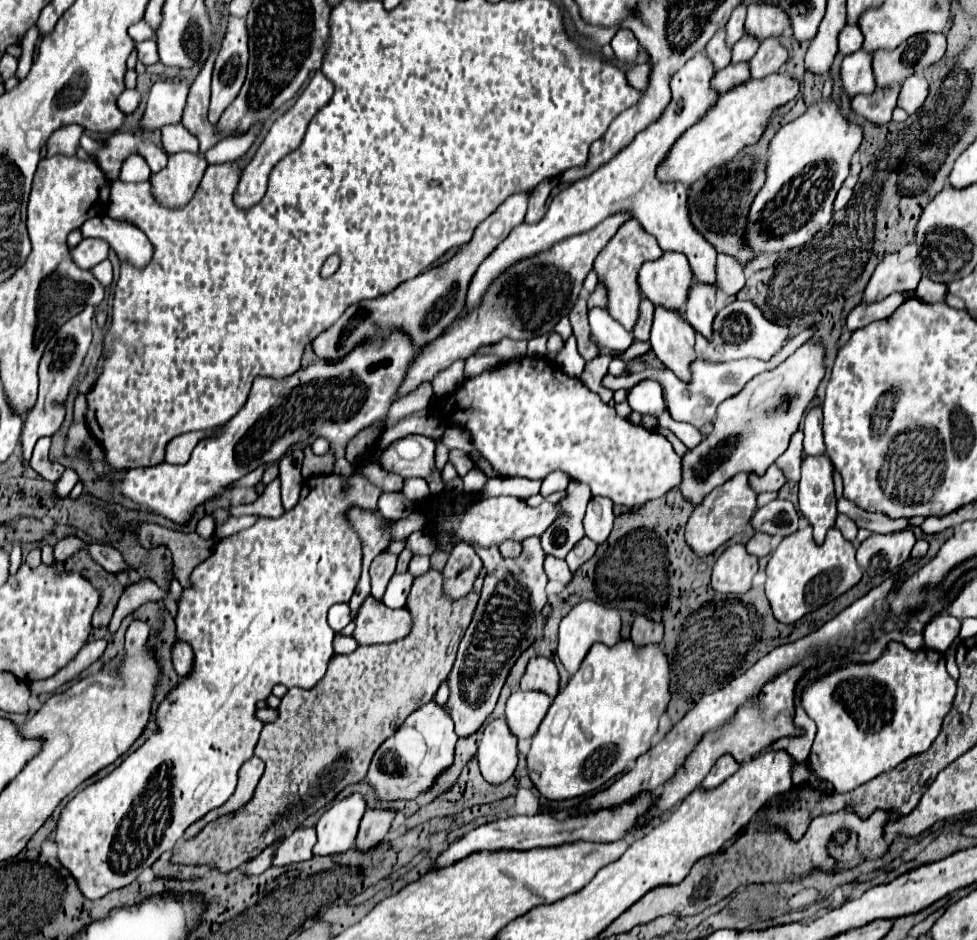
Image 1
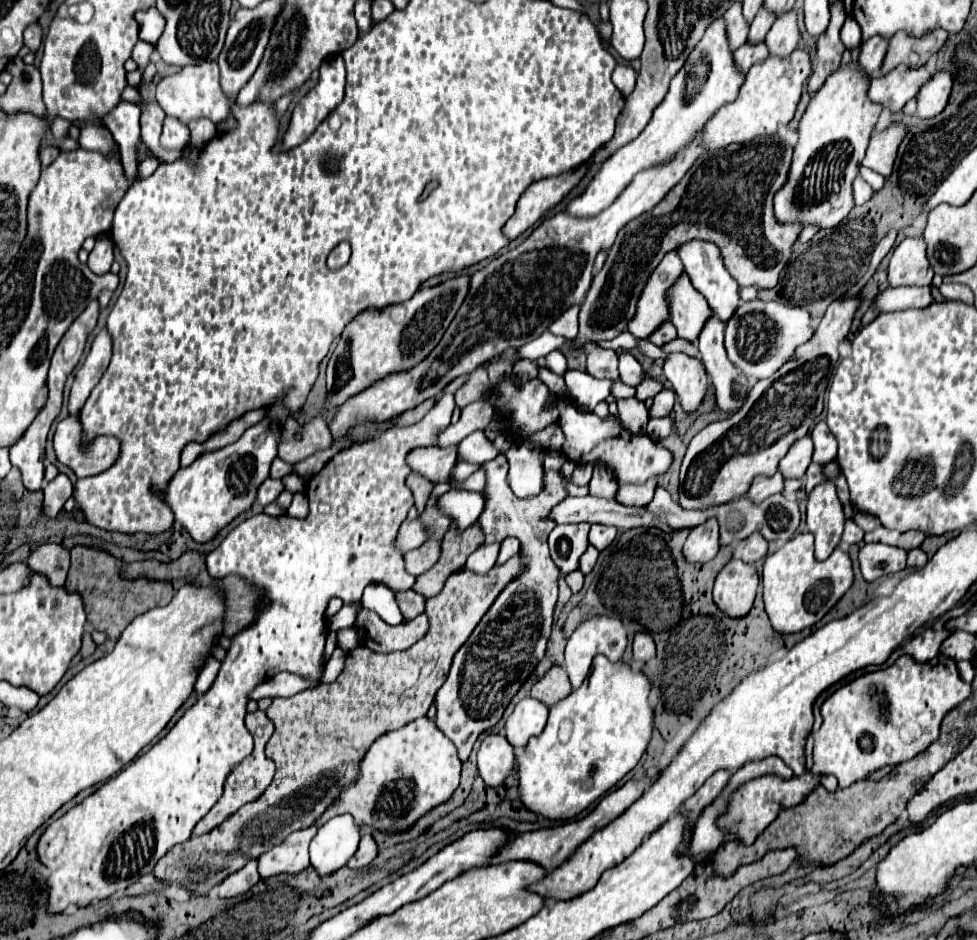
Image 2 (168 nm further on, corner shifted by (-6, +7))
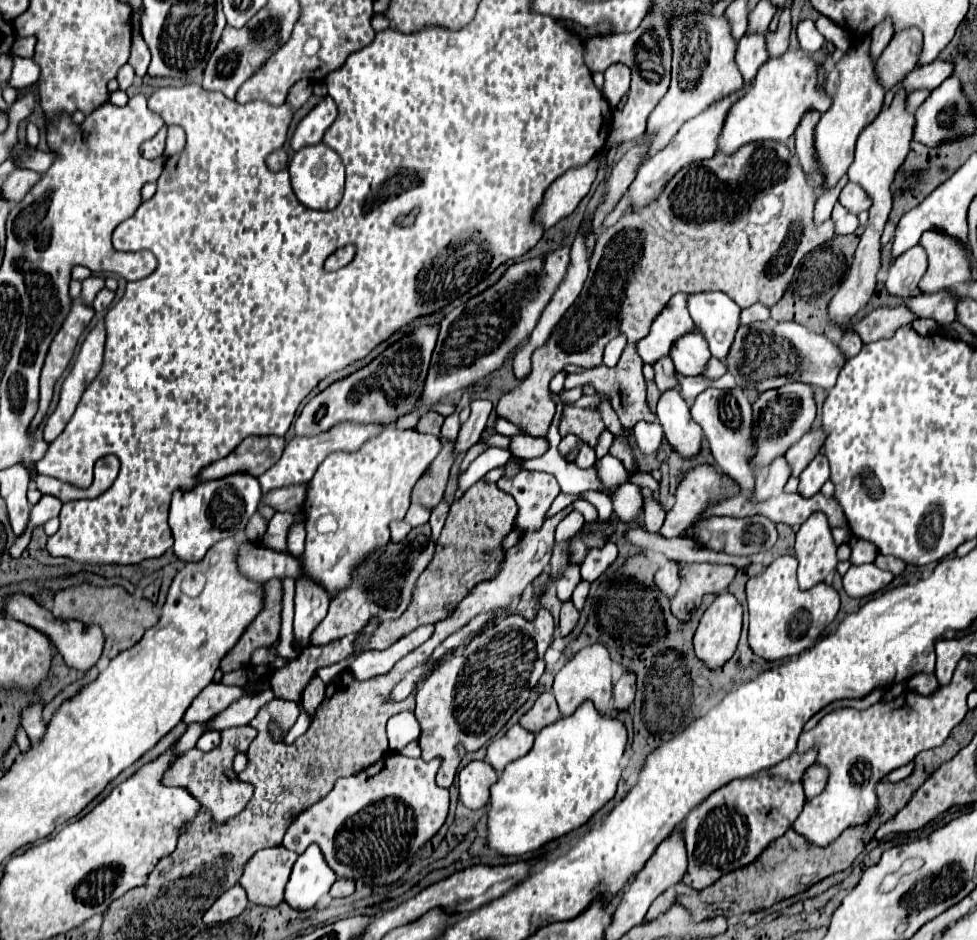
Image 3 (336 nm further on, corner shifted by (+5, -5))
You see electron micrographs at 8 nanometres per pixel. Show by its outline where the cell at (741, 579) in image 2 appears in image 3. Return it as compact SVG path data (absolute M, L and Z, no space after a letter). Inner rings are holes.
M724 591L706 609L706 613L702 615L700 625L694 633L694 653L696 653L696 657L708 669L722 667L726 661L732 659L732 655L736 651L736 645L738 645L738 639L740 639L740 631L742 631L742 607L740 607L740 603L736 601L734 595Z

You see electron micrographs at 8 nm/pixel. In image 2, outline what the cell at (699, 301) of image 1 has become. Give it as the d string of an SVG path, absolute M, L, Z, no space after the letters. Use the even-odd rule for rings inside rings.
M711 315L705 321L705 327L697 339L697 347L701 353L701 361L715 387L717 407L735 413L735 409L743 405L745 395L751 389L751 383L727 359L725 345L723 345L723 331L725 331L725 323L719 321L717 315Z

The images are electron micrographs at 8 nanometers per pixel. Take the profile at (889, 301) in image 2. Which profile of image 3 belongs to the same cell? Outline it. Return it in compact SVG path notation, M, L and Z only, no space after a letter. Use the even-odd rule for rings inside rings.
M950 289L906 299L906 305L918 317L930 317L938 325L948 325L948 323L956 321L956 297L952 295Z

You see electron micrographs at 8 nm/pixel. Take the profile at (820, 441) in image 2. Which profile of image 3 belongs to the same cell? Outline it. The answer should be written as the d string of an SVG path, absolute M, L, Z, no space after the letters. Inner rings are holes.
M818 455L816 459L812 459L812 463L806 467L806 471L800 475L798 493L802 497L816 495L822 489L822 485L828 481L828 477L830 477L828 459L824 455Z

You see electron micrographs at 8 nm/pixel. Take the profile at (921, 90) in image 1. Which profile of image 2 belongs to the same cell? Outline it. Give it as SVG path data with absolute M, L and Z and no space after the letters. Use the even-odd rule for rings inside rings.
M933 73L927 85L923 85L917 93L917 115L921 119L935 117L947 105L947 97L951 93L951 75L949 73Z

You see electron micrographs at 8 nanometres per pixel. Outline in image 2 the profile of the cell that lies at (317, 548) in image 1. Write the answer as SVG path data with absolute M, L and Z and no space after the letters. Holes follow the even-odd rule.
M443 395L419 423L409 427L391 427L373 441L339 451L317 475L309 479L309 515L305 519L291 515L273 517L267 513L253 515L233 527L221 545L207 555L207 571L211 577L239 575L243 581L263 591L257 601L255 619L231 637L231 647L221 661L221 669L213 685L209 691L199 695L197 703L183 713L171 731L147 753L137 757L121 773L111 777L95 793L87 795L79 805L69 809L45 829L39 839L37 853L39 859L51 869L47 881L51 913L59 913L71 903L85 907L93 901L107 899L117 891L125 891L141 875L153 871L155 863L173 845L189 839L197 821L203 819L221 799L231 771L253 751L253 737L245 727L249 693L259 683L281 671L299 675L305 681L321 681L325 671L323 657L327 639L325 609L333 597L361 601L363 589L369 583L385 583L397 593L413 587L417 577L405 571L403 555L393 545L399 525L413 507L413 495L405 487L405 477L411 473L405 455L417 445L435 445L435 433L451 423L453 409L453 395Z

